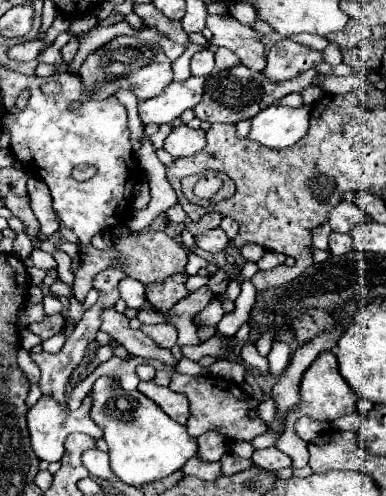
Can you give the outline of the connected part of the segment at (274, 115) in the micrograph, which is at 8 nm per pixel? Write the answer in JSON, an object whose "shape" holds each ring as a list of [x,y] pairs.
{"shape":[[[272,104],[250,120],[248,138],[266,148],[294,146],[308,132],[308,108],[286,108]]]}

